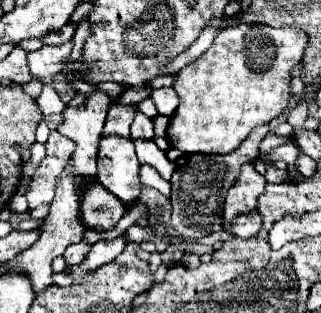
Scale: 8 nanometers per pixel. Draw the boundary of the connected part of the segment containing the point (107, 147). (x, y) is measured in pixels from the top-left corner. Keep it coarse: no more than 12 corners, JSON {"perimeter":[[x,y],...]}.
{"perimeter":[[103,137],[97,179],[123,203],[141,195],[133,141]]}

